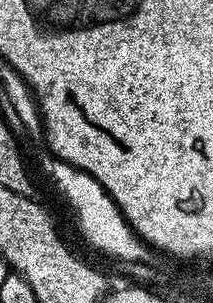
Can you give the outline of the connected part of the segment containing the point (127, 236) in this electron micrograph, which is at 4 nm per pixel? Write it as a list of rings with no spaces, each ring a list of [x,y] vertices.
[[[54,156],[44,158],[40,168],[48,177],[54,180],[63,198],[69,202],[78,218],[80,230],[90,245],[104,252],[102,254],[107,257],[148,263],[155,261],[155,251],[149,245],[143,243],[138,236],[135,236],[130,224],[123,218],[122,212],[112,202],[110,195],[94,178],[63,160],[59,164],[54,164]]]

